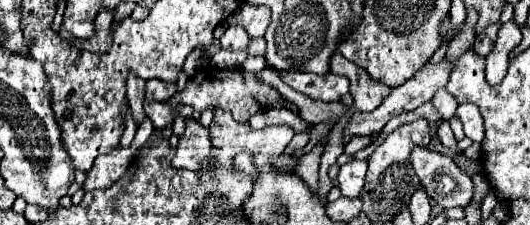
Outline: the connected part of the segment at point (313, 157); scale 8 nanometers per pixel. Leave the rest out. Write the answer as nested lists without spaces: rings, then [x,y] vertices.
[[[316,143],[310,153],[304,153],[302,157],[298,157],[298,165],[294,169],[302,179],[306,179],[306,183],[310,185],[312,191],[318,190],[318,167],[320,167],[320,155],[322,155],[324,147],[326,145]]]

